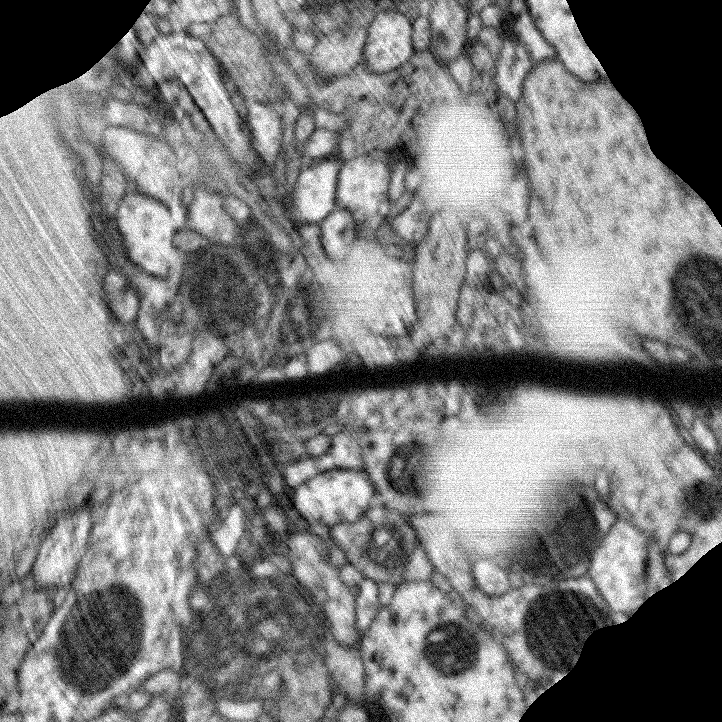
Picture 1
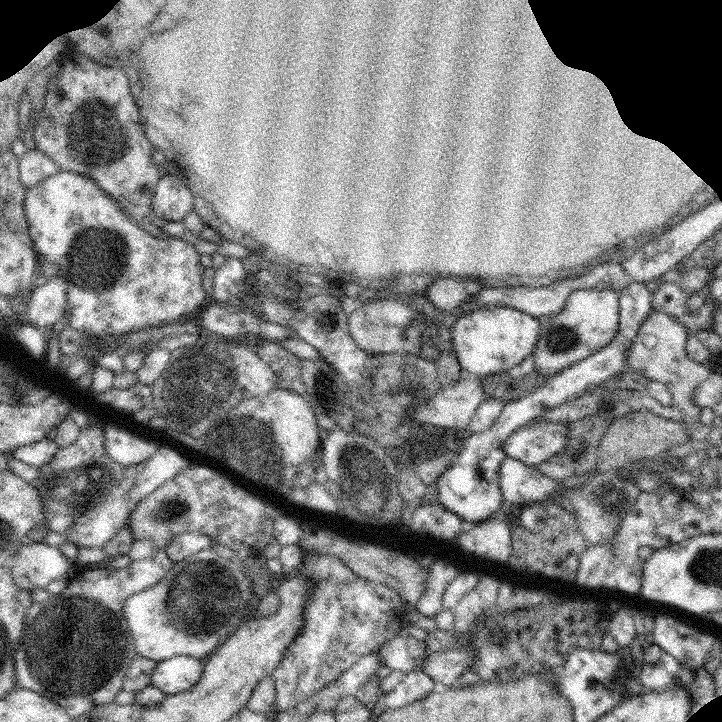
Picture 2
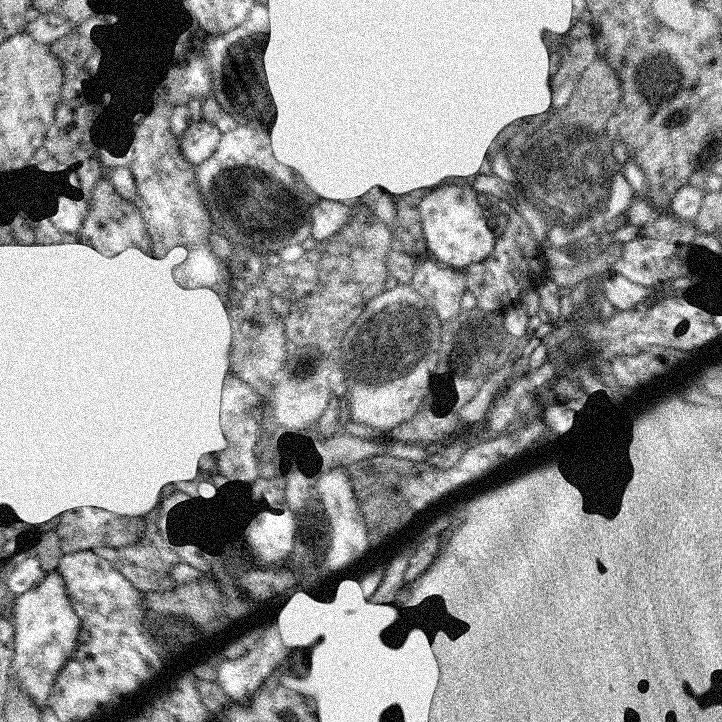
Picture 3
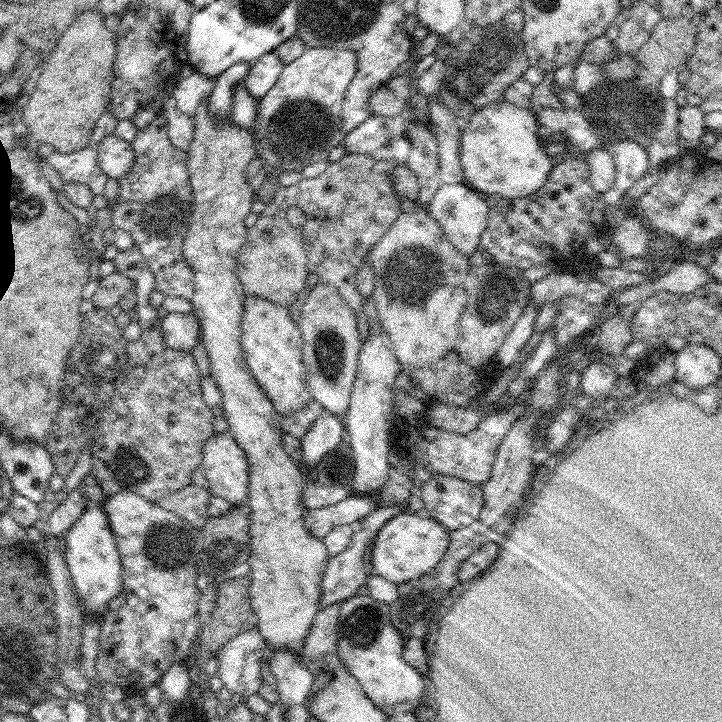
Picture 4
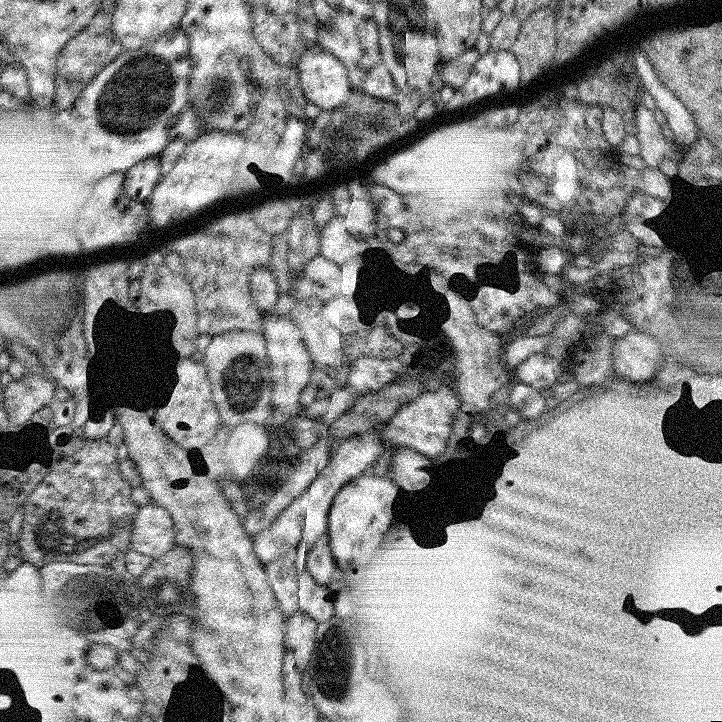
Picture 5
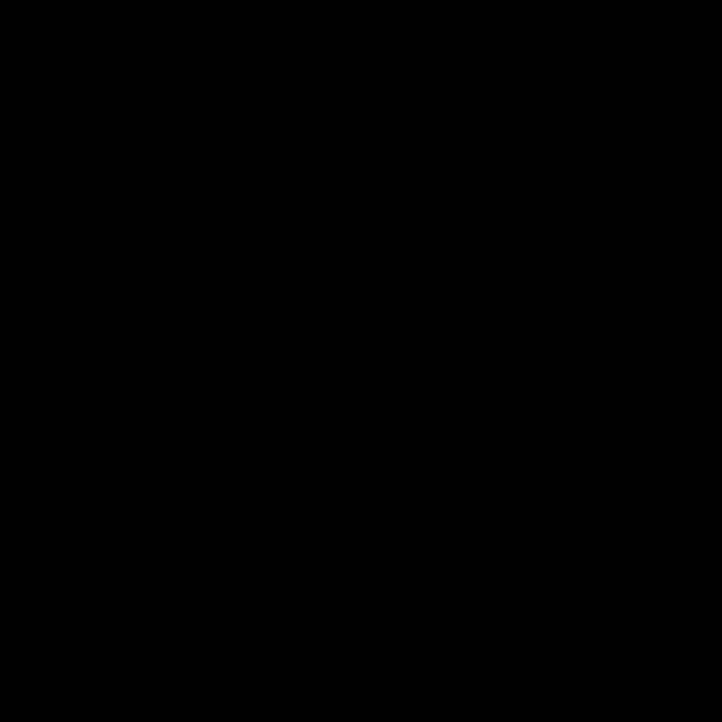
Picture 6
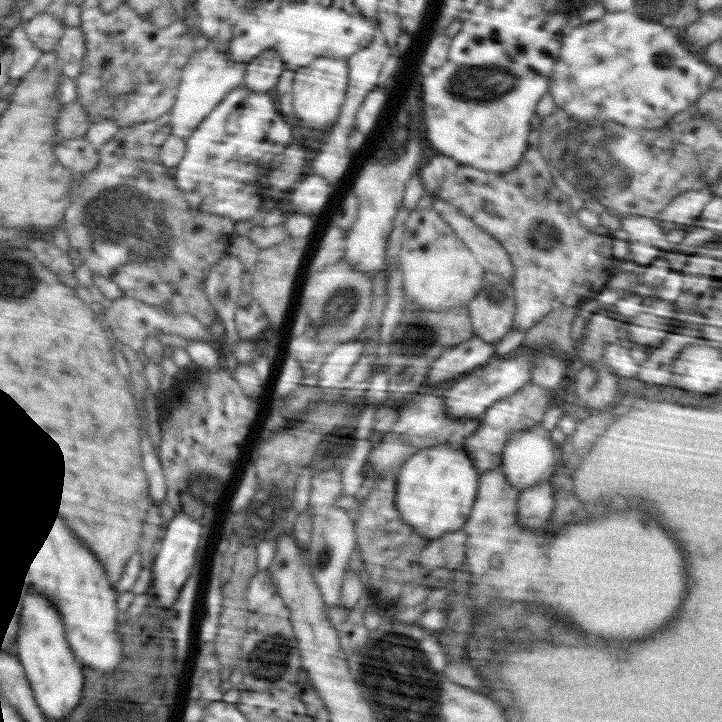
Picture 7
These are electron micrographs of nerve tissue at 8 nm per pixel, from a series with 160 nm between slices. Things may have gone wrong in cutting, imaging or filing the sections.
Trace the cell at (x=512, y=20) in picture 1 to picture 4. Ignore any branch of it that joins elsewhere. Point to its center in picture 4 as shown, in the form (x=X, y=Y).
(x=28, y=466)

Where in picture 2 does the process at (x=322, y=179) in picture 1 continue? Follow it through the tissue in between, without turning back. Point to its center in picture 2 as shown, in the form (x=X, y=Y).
(x=470, y=484)

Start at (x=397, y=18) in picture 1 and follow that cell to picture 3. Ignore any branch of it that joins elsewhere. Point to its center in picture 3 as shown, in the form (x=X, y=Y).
(x=105, y=599)

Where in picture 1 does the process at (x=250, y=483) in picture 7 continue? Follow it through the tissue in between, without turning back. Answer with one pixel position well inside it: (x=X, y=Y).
(x=364, y=187)

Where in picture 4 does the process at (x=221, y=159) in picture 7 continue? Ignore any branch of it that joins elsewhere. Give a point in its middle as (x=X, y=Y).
(x=220, y=102)

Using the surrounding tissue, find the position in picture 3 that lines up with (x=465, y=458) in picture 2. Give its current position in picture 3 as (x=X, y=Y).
(x=283, y=565)

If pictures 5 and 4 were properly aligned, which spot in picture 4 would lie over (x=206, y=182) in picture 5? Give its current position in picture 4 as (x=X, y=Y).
(x=325, y=81)

